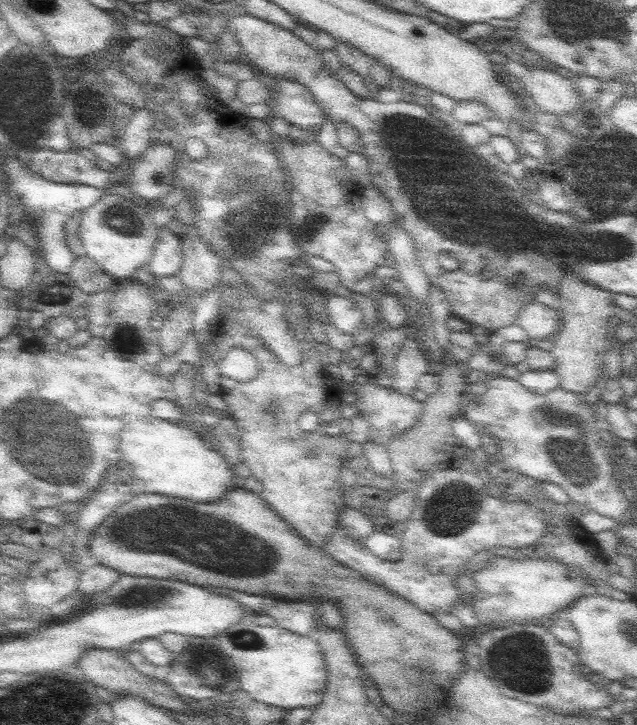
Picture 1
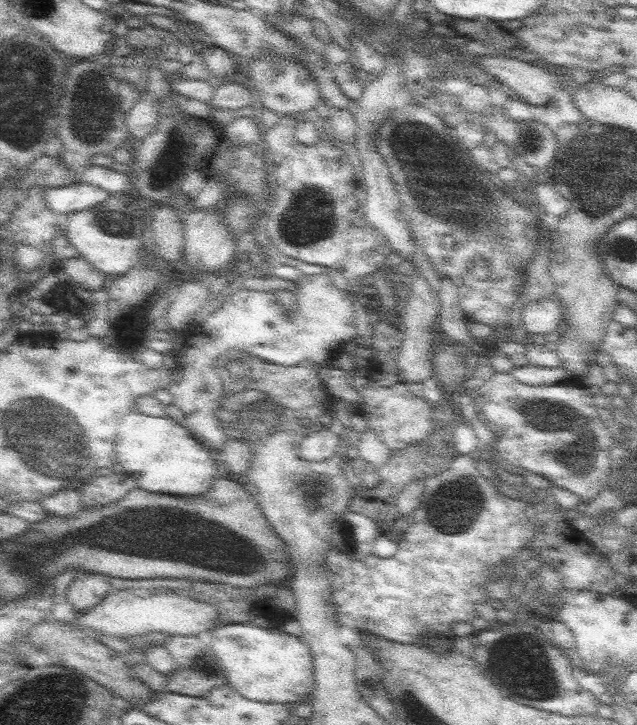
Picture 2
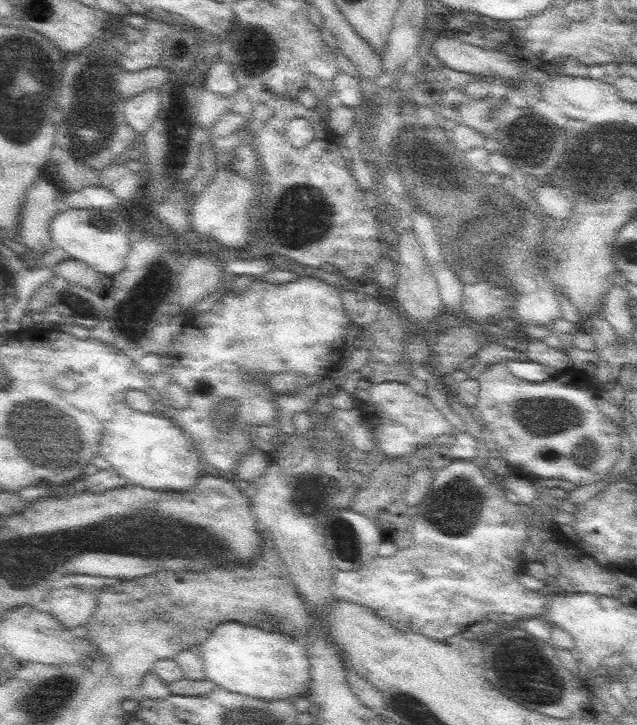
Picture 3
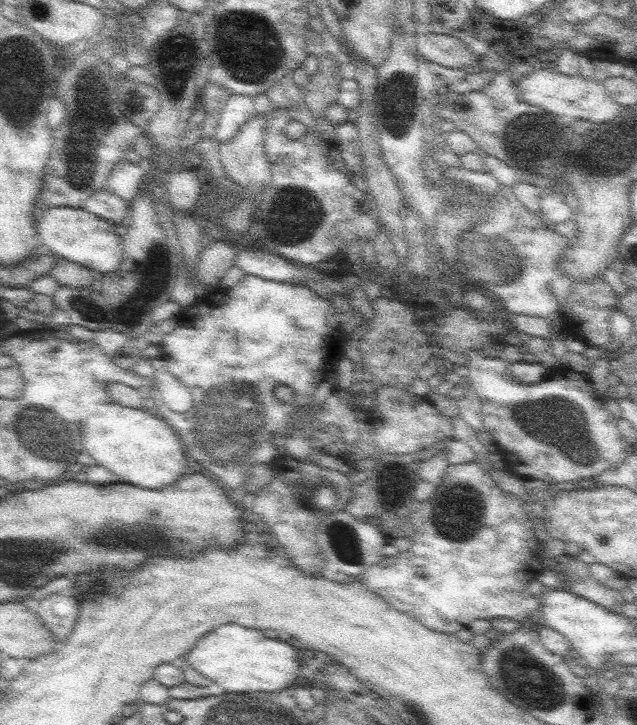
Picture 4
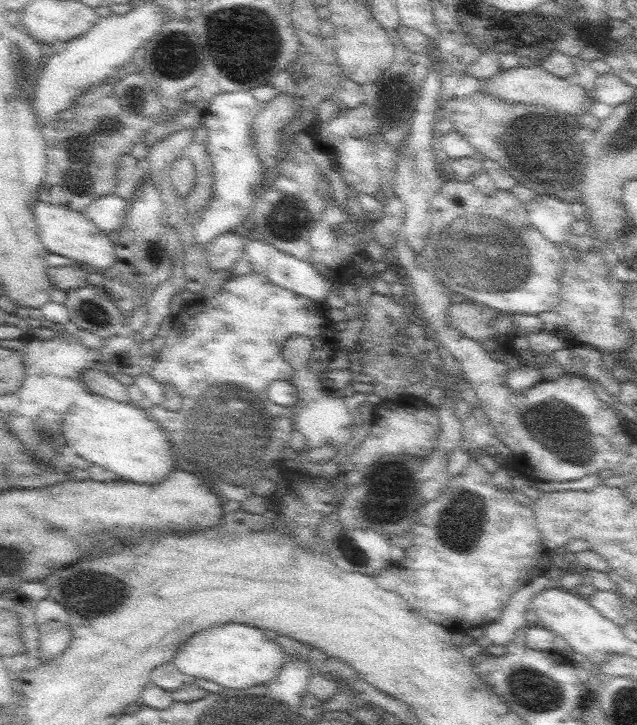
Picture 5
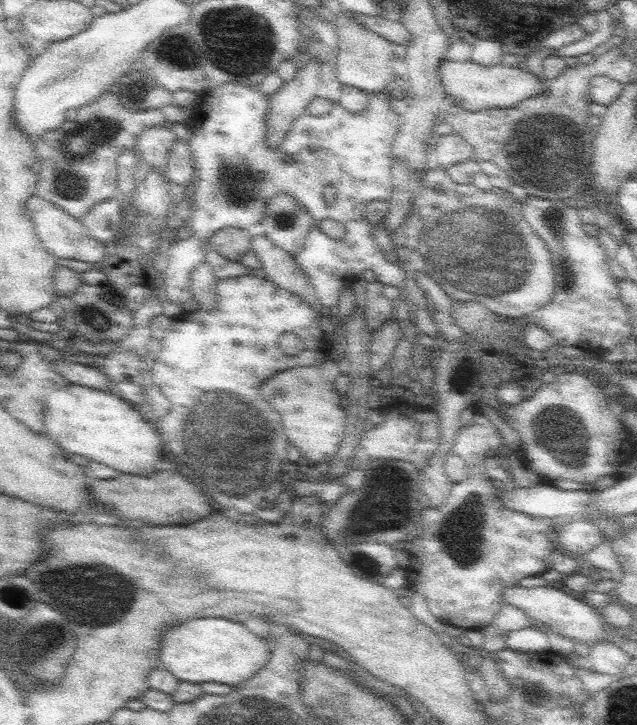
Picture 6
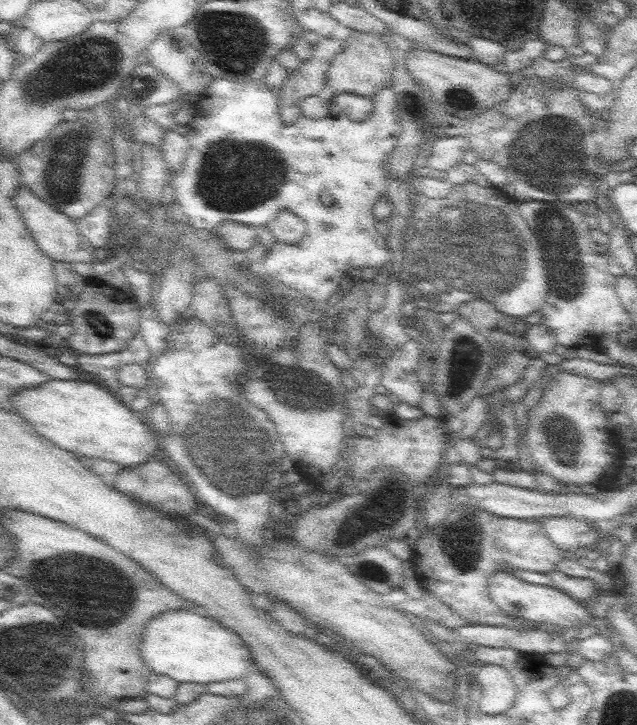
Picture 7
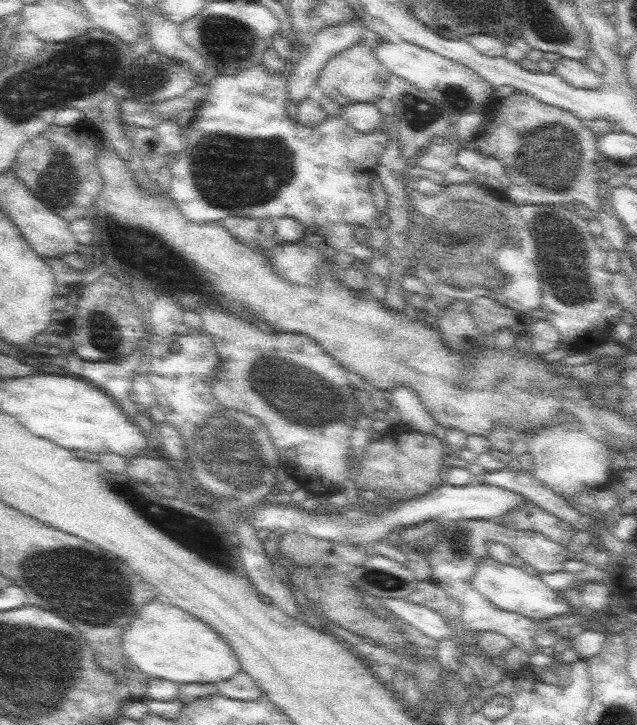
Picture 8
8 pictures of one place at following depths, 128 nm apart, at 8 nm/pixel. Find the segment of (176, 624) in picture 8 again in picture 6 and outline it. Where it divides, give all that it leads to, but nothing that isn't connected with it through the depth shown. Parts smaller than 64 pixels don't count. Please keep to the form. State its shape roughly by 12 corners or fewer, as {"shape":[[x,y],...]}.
{"shape":[[224,618],[162,634],[181,682],[236,687],[266,665],[269,637]]}

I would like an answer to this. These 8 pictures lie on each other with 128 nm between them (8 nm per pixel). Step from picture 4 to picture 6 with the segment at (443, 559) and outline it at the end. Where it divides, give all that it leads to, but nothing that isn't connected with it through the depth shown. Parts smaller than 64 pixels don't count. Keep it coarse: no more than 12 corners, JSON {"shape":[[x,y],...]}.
{"shape":[[479,410],[452,451],[467,477],[425,504],[409,589],[481,630],[502,592],[552,569],[554,520],[498,498],[503,440]]}

